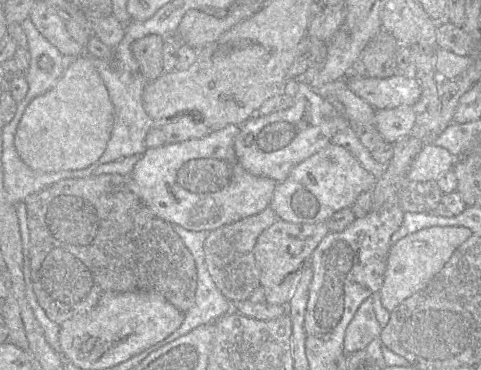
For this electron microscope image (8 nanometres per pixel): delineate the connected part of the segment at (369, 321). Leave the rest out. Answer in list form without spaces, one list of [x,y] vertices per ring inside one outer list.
[[[370,296],[360,305],[345,330],[345,353],[366,349],[372,340],[379,338],[381,331],[373,309],[373,297]]]

